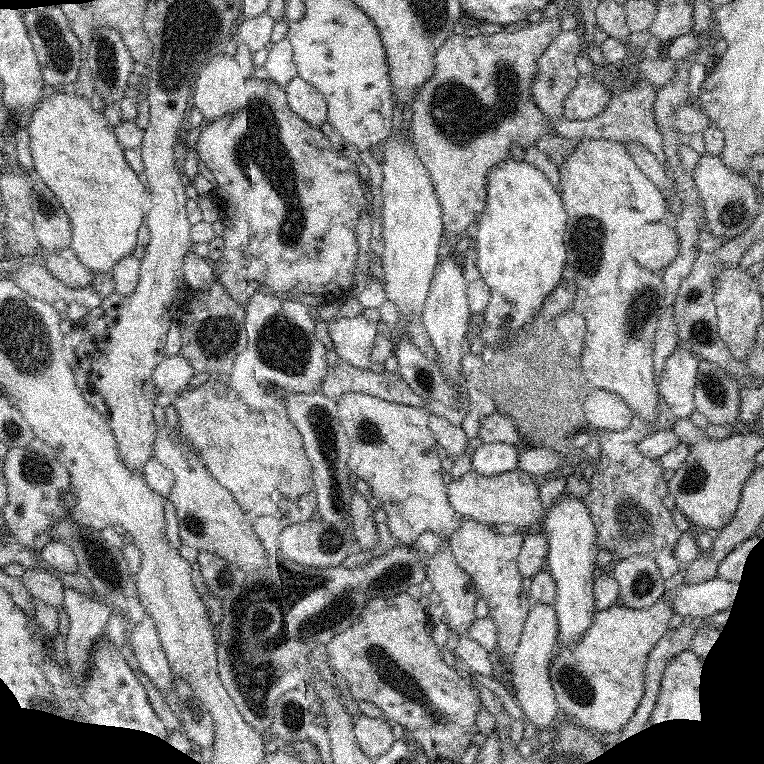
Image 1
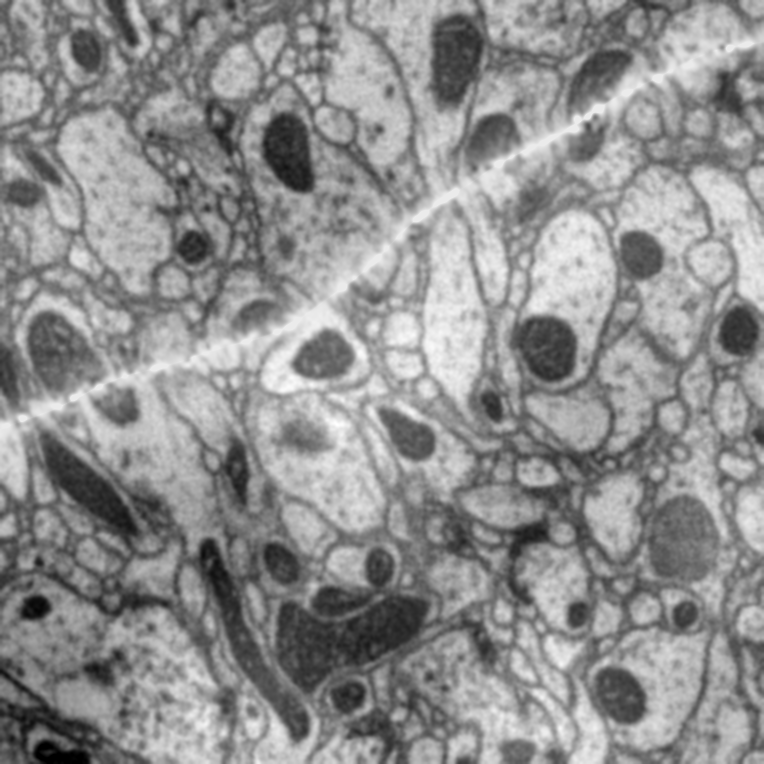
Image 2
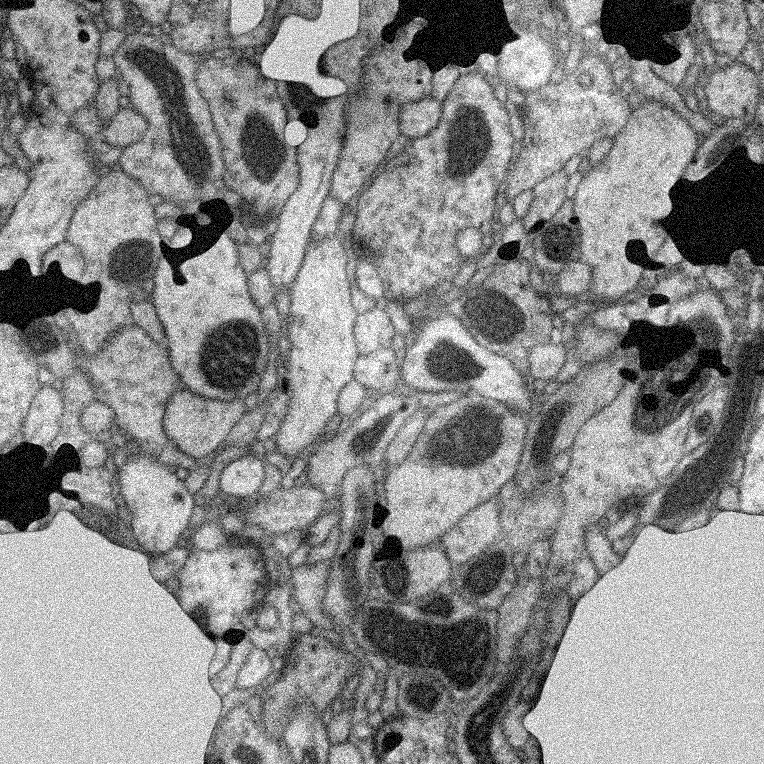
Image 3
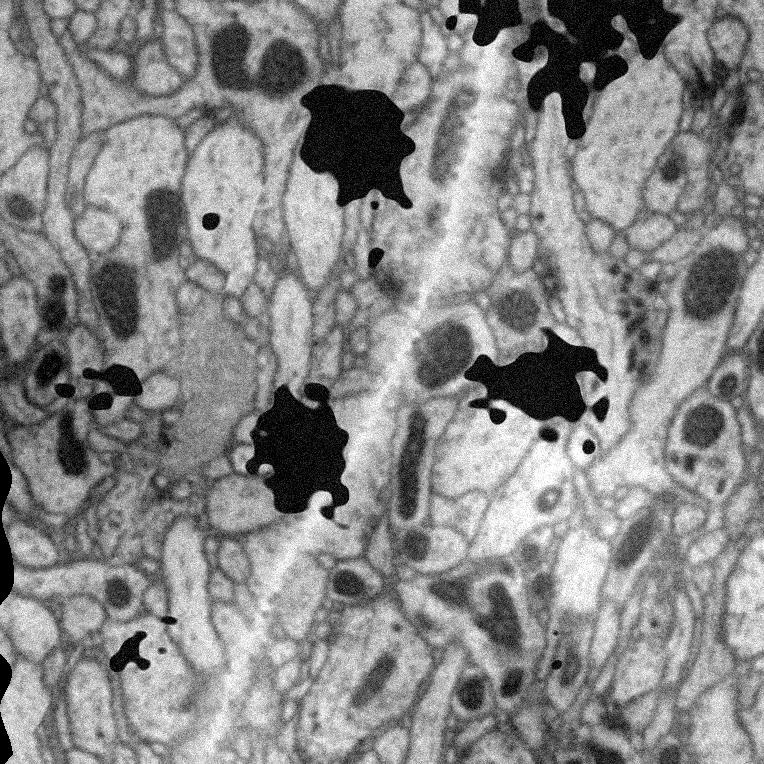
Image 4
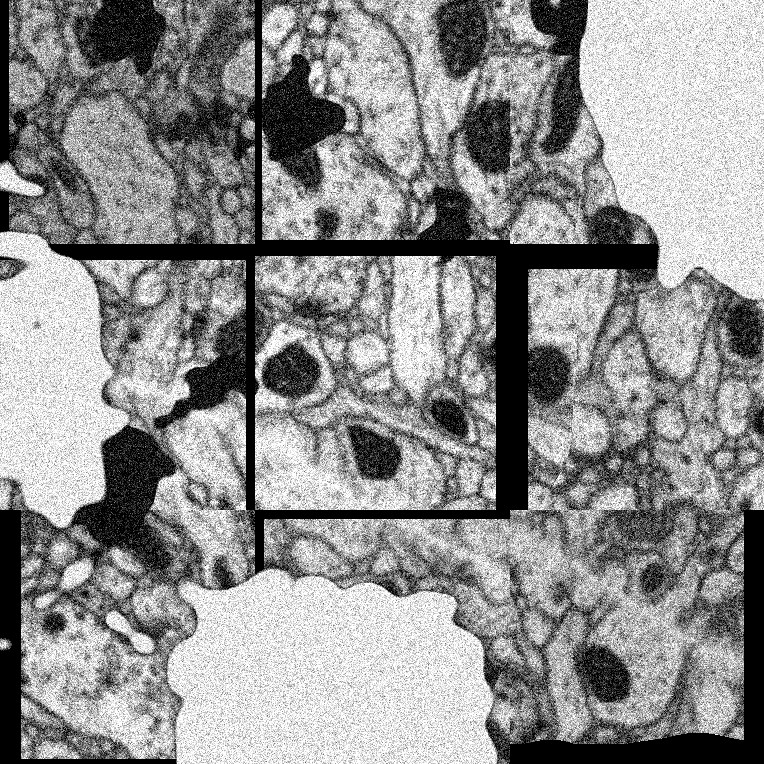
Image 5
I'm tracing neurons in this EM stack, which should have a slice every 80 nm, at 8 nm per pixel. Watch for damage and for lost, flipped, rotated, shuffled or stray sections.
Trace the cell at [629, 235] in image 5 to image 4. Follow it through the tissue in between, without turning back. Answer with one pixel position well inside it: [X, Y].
[136, 176]

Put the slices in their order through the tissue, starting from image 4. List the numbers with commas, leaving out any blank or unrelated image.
4, 1, 5, 2, 3

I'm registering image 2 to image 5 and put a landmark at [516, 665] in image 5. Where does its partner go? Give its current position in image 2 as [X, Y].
[534, 689]

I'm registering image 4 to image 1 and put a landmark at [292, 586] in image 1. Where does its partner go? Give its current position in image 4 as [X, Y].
[460, 590]

